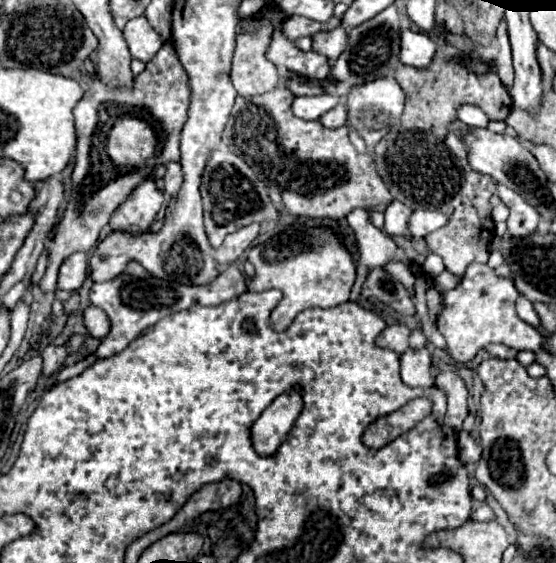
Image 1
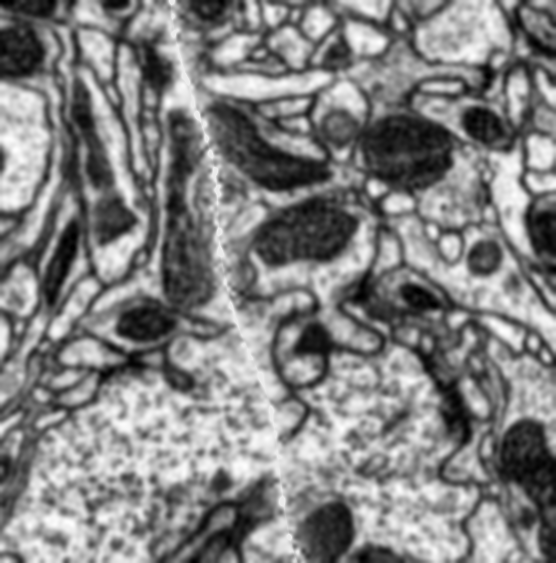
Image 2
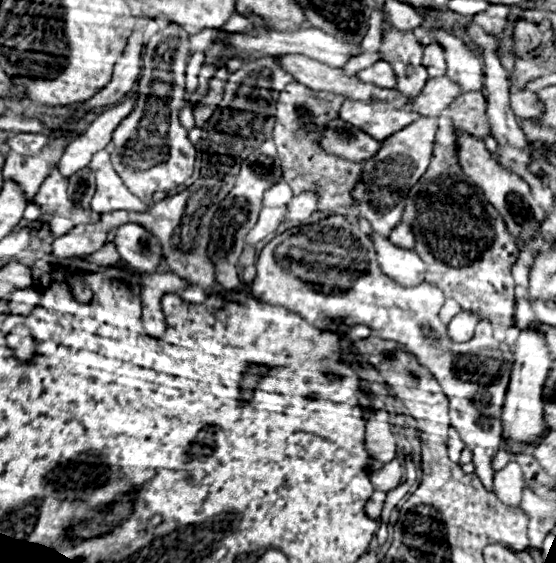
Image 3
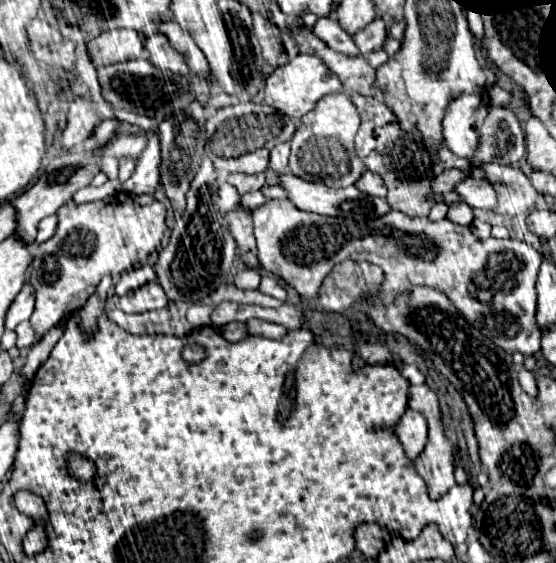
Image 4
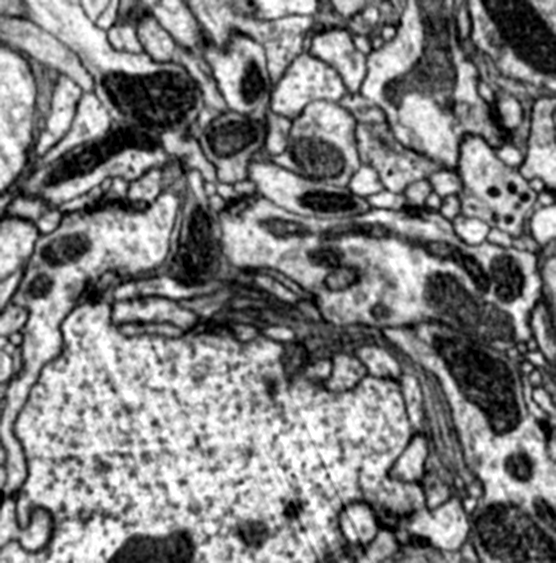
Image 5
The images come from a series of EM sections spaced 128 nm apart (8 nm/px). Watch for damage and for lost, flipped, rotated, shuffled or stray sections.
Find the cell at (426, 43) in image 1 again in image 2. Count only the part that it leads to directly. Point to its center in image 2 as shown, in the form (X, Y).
(364, 40)

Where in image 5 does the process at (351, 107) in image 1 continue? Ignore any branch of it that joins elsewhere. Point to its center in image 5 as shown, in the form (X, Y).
(321, 145)

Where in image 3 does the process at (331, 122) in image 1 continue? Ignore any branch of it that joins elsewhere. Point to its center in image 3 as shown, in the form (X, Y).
(341, 141)

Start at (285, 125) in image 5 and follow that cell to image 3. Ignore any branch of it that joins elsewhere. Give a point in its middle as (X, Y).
(301, 209)

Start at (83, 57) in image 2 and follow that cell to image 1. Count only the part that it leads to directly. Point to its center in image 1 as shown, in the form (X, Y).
(143, 42)

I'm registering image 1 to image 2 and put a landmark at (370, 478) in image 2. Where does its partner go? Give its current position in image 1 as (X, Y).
(355, 488)

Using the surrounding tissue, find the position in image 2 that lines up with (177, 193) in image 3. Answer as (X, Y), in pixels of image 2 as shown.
(148, 255)

